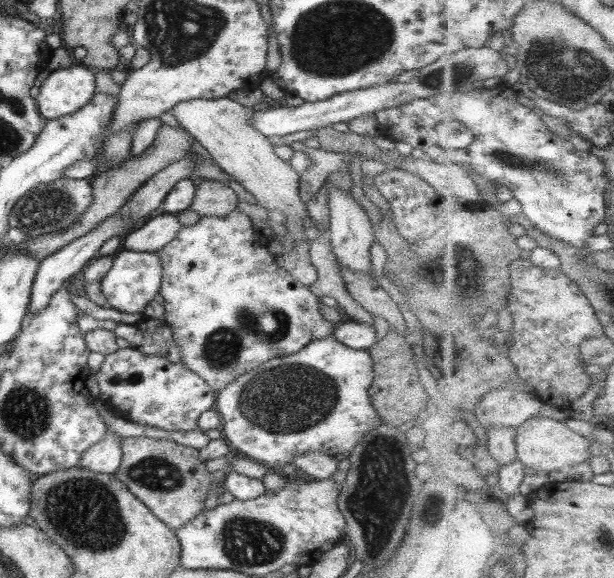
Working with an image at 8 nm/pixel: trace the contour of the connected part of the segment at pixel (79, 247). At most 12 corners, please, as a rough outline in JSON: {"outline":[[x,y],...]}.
{"outline":[[111,215],[82,238],[38,260],[27,317],[125,228]]}

